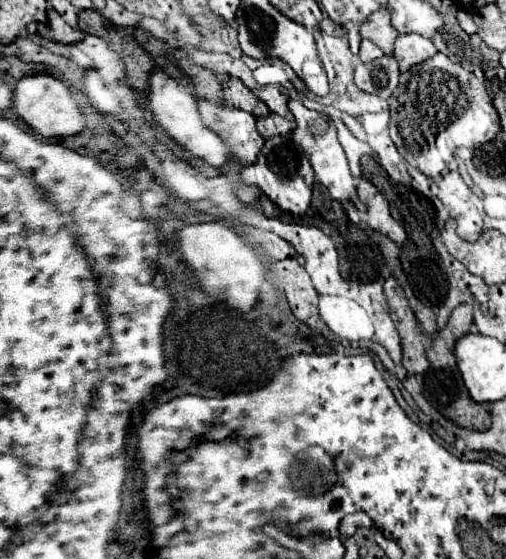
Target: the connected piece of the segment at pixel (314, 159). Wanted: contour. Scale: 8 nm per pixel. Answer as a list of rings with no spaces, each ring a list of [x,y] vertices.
[[[289,100],[289,110],[295,116],[295,130],[291,132],[291,138],[293,138],[293,142],[297,146],[301,146],[303,154],[307,154],[307,158],[309,158],[309,162],[313,166],[315,181],[323,184],[335,200],[351,200],[359,210],[365,210],[363,202],[357,198],[355,180],[353,180],[353,176],[349,172],[345,152],[343,152],[343,148],[341,148],[341,144],[337,140],[337,130],[335,130],[335,124],[329,120],[329,116],[323,114],[323,112],[309,110],[297,100]]]

